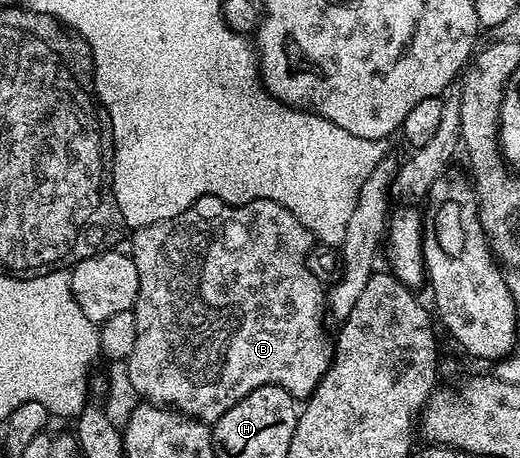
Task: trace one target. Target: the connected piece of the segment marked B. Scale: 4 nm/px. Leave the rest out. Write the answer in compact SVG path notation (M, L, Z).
M205 195L194 202L187 210L180 213L175 220L157 222L133 231L134 250L132 257L136 272L140 276L140 288L134 301L136 320L136 344L132 347L130 357L125 360L128 376L132 379L132 388L136 388L139 399L155 406L164 406L187 414L189 418L198 418L201 422L217 422L232 404L244 400L248 392L256 392L261 386L279 386L287 390L296 400L305 400L320 384L324 372L334 359L332 338L326 335L322 327L323 307L326 304L326 290L321 286L318 274L308 270L307 254L312 250L312 235L300 220L285 206L278 206L270 199L256 199L242 205L227 204L216 195Z

